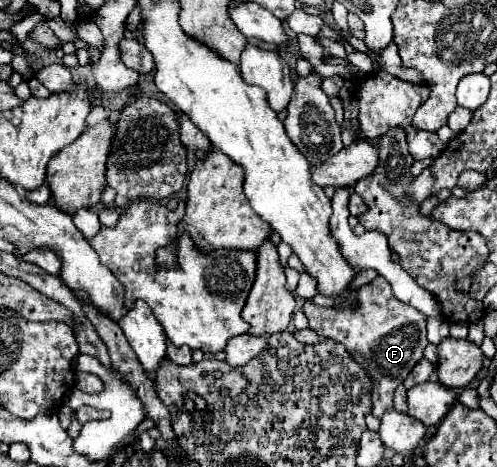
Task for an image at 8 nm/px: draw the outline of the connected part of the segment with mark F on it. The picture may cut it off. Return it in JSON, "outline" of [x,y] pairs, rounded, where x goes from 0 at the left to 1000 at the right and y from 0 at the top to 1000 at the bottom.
{"outline":[[[755,593],[746,606],[722,615],[722,623],[714,623],[714,653],[678,653],[678,657],[642,657],[626,645],[610,649],[610,670],[622,687],[622,704],[630,704],[638,717],[654,722],[654,726],[670,726],[678,734],[690,734],[694,747],[710,760],[710,769],[734,790],[734,799],[746,812],[746,863],[751,863],[751,889],[763,893],[771,889],[771,880],[791,876],[791,837],[799,833],[799,824],[807,824],[819,803],[827,799],[827,790],[835,786],[835,777],[851,764],[851,747],[863,734],[855,722],[855,675],[835,666],[827,653],[807,649],[803,640],[795,640],[795,632],[787,627],[787,610],[771,597],[771,593]]]}

